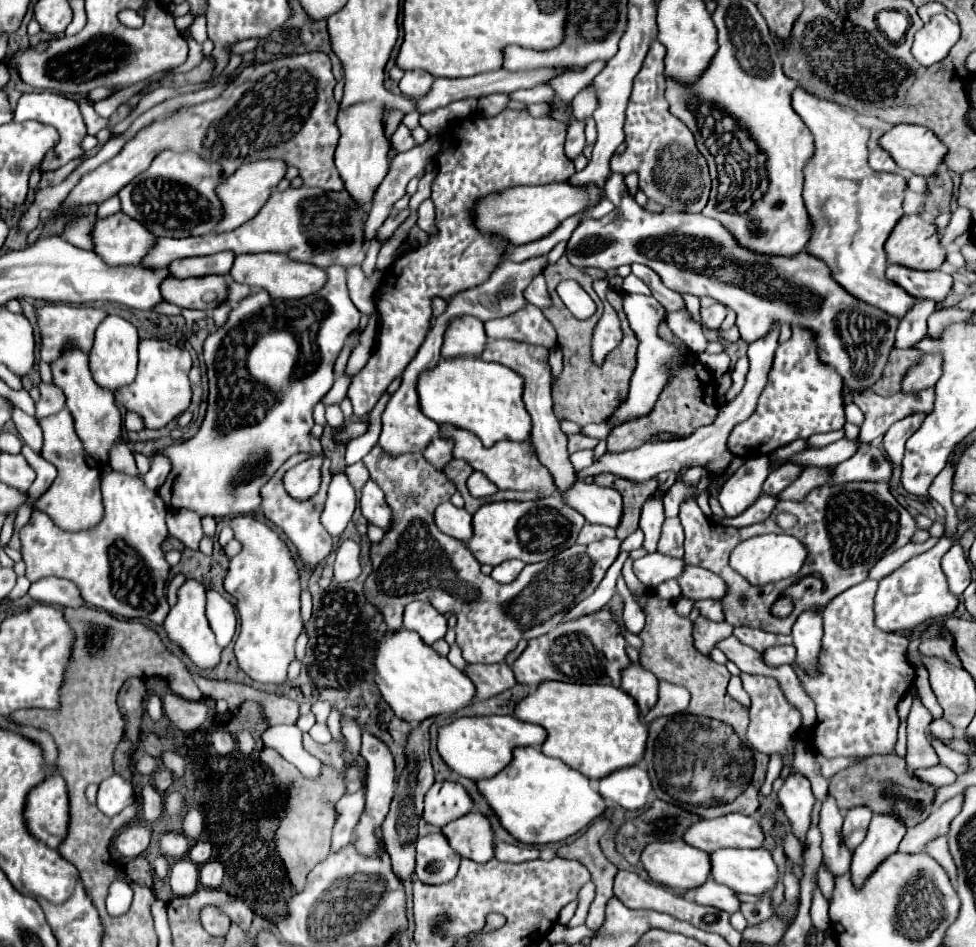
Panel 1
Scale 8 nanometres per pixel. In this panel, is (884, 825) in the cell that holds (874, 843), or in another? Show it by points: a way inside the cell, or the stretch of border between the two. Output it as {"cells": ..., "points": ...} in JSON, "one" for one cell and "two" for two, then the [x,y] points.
{"cells":"one","points":[[873,839]]}

